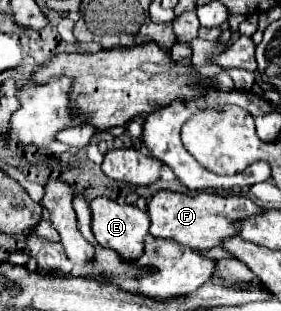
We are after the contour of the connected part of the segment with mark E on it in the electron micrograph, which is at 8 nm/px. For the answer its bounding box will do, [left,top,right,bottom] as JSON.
[90,198,148,260]

